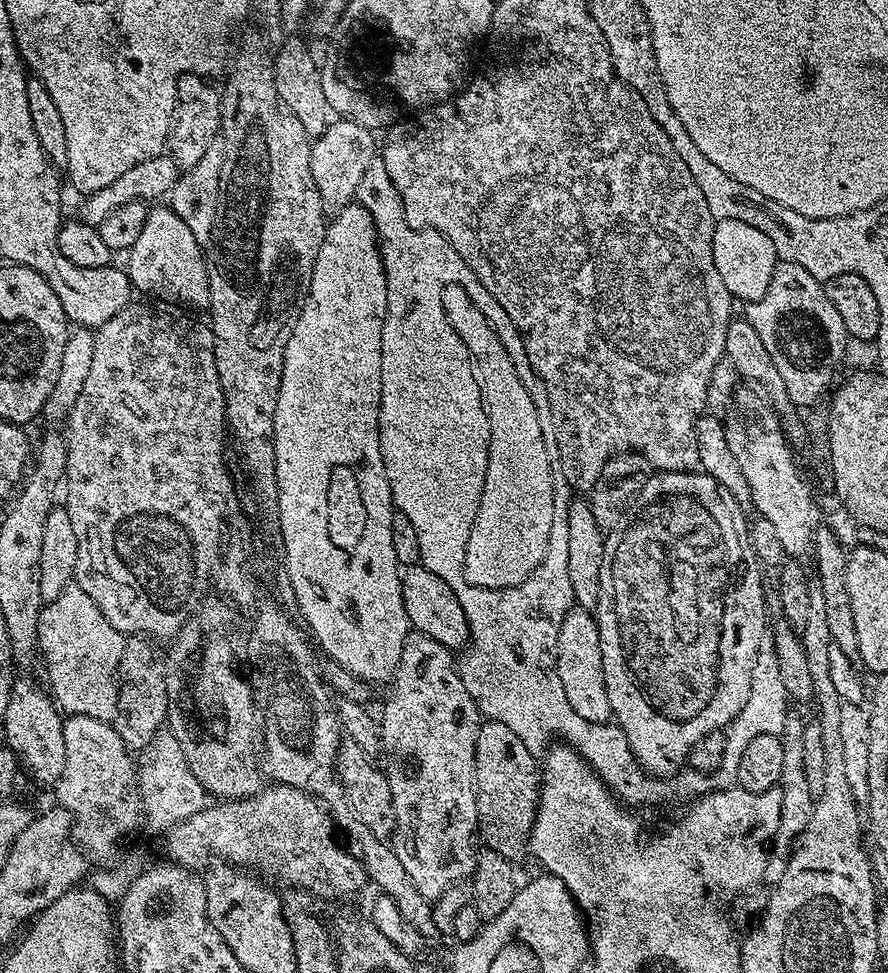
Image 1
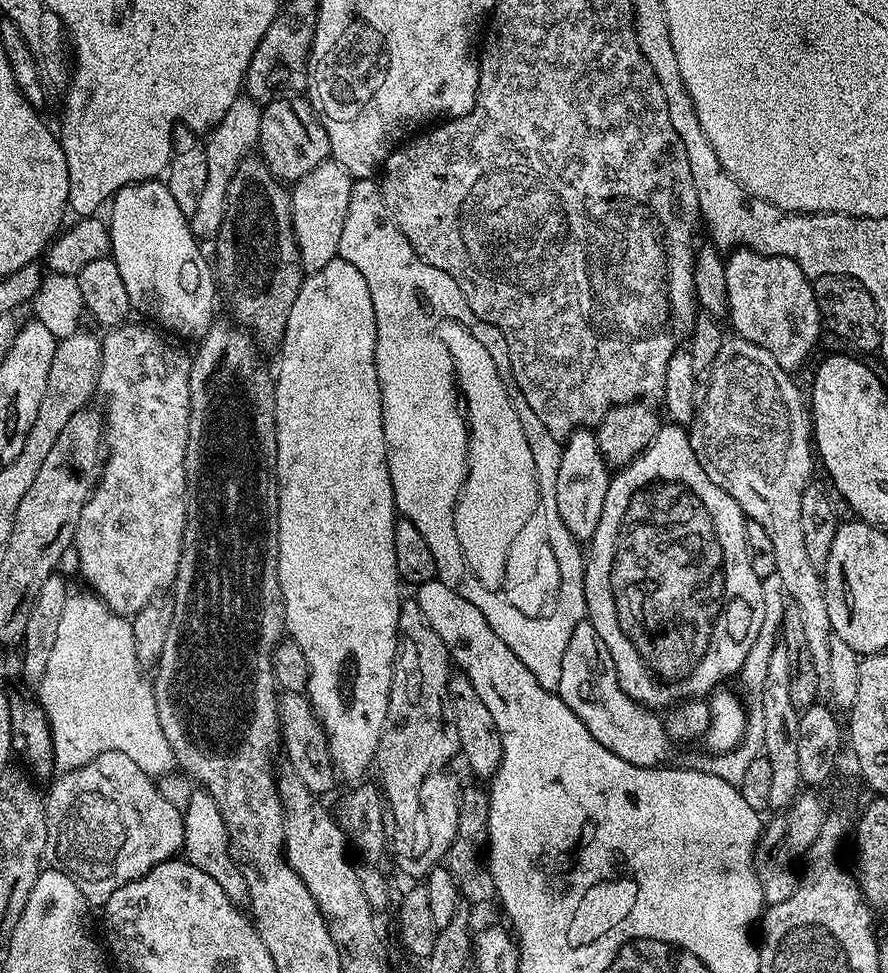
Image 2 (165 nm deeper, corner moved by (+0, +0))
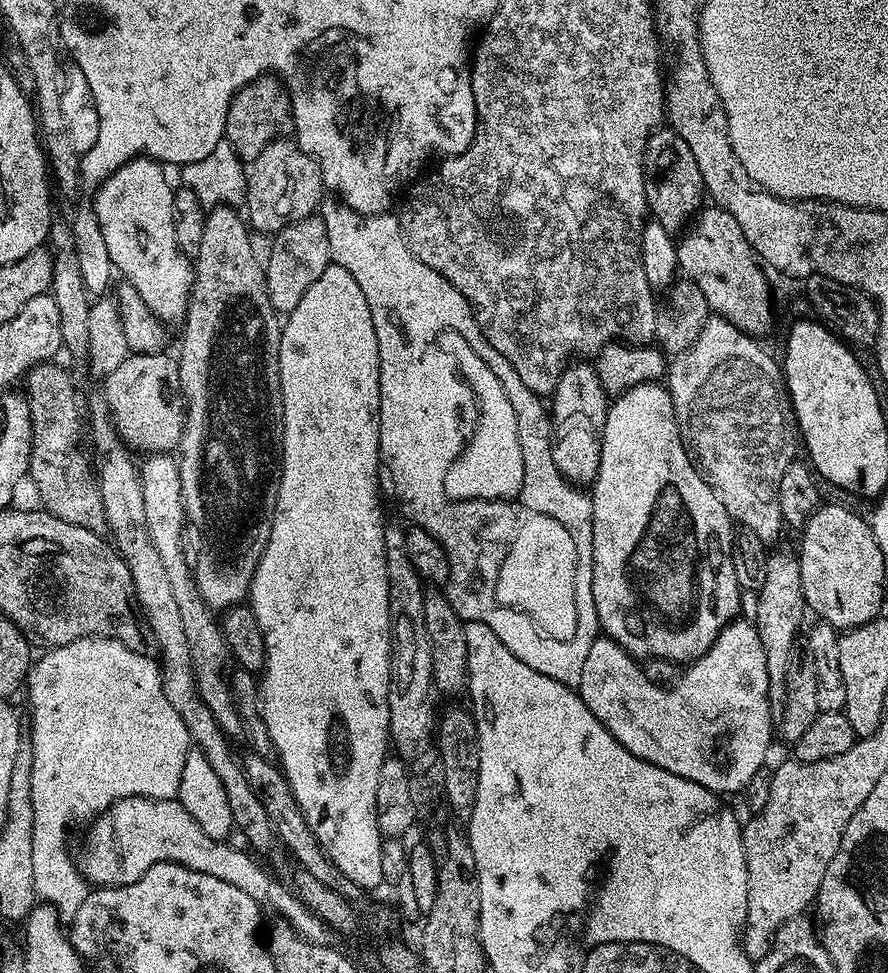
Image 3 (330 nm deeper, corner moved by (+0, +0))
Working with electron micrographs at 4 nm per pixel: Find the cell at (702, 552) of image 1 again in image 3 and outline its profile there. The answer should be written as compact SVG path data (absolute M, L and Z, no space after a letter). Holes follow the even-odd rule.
M660 382L639 384L630 390L620 393L608 405L606 426L602 434L602 454L598 462L598 474L590 485L592 498L592 517L594 518L594 606L598 610L598 618L603 635L618 642L631 656L637 658L660 658L673 662L691 662L696 660L713 642L718 634L731 620L737 619L740 608L742 589L738 586L738 578L734 578L734 562L732 561L732 538L734 521L726 514L722 502L710 490L704 477L700 475L688 450L680 437L680 427L676 424L676 415L672 399L667 387Z

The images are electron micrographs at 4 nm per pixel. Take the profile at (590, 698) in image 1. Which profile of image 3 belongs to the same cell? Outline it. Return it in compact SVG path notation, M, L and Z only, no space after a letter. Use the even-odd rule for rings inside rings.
M737 618L731 620L718 634L716 641L706 650L706 654L702 654L696 660L691 661L685 668L688 669L681 674L680 681L678 681L678 676L675 682L669 683L667 686L650 682L650 678L646 678L643 667L638 663L637 657L631 656L622 645L611 640L609 636L601 634L590 646L590 654L586 654L586 662L582 662L582 678L578 691L582 702L586 702L590 714L594 714L594 718L598 718L598 722L602 722L602 726L606 726L606 730L610 730L610 734L614 734L617 742L626 750L630 750L630 754L634 754L654 766L670 770L670 774L678 774L690 782L698 782L698 786L702 786L711 792L717 794L725 794L724 792L728 792L727 794L743 793L747 789L750 778L754 778L754 774L758 774L758 770L765 767L766 761L764 759L768 756L768 747L772 744L772 736L774 740L774 720L772 724L774 709L772 703L768 701L766 654L762 651L762 638L758 638L755 623L751 619Z

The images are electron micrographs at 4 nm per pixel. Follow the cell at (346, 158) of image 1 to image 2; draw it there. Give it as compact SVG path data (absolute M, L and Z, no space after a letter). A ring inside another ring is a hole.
M329 158L291 185L292 233L298 246L300 266L305 273L322 270L322 266L337 259L353 183L354 177L341 164Z

